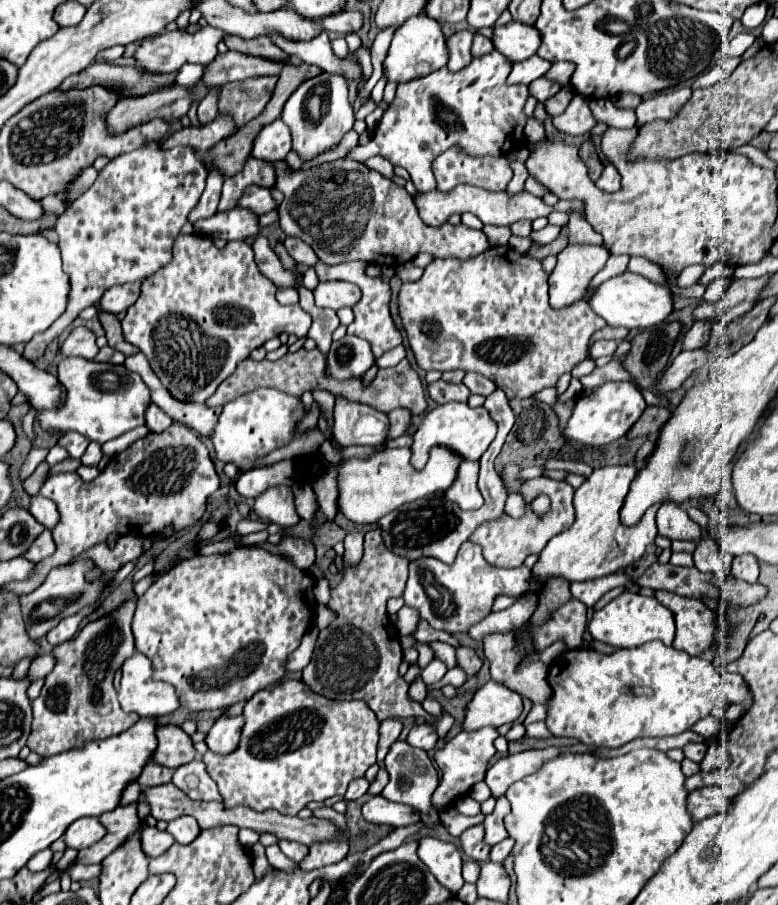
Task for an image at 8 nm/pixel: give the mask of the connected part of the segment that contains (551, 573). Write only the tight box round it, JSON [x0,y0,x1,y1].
[530,465,660,587]

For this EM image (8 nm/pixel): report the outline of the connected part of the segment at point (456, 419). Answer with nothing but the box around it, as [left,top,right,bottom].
[412,403,496,469]

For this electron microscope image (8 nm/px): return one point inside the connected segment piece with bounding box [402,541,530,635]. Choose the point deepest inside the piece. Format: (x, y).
(452, 598)

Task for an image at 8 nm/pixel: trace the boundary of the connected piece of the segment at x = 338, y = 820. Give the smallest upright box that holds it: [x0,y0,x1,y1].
[313,806,346,831]

